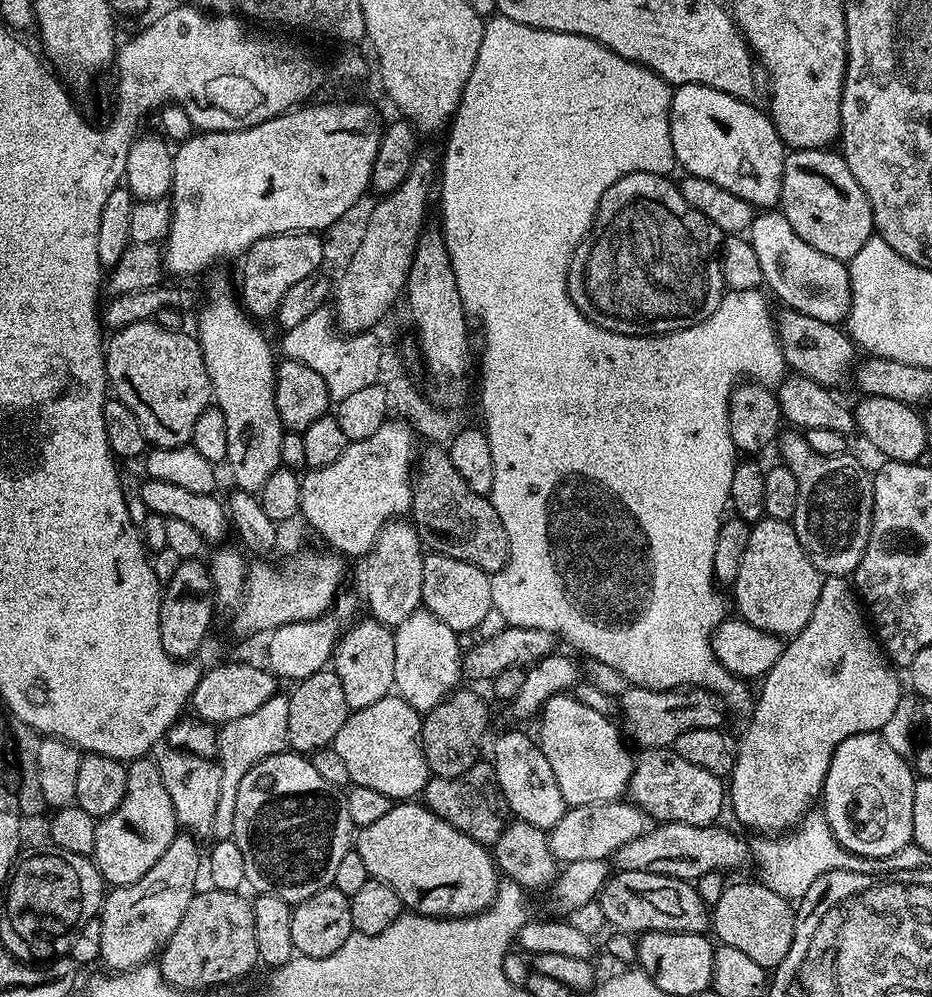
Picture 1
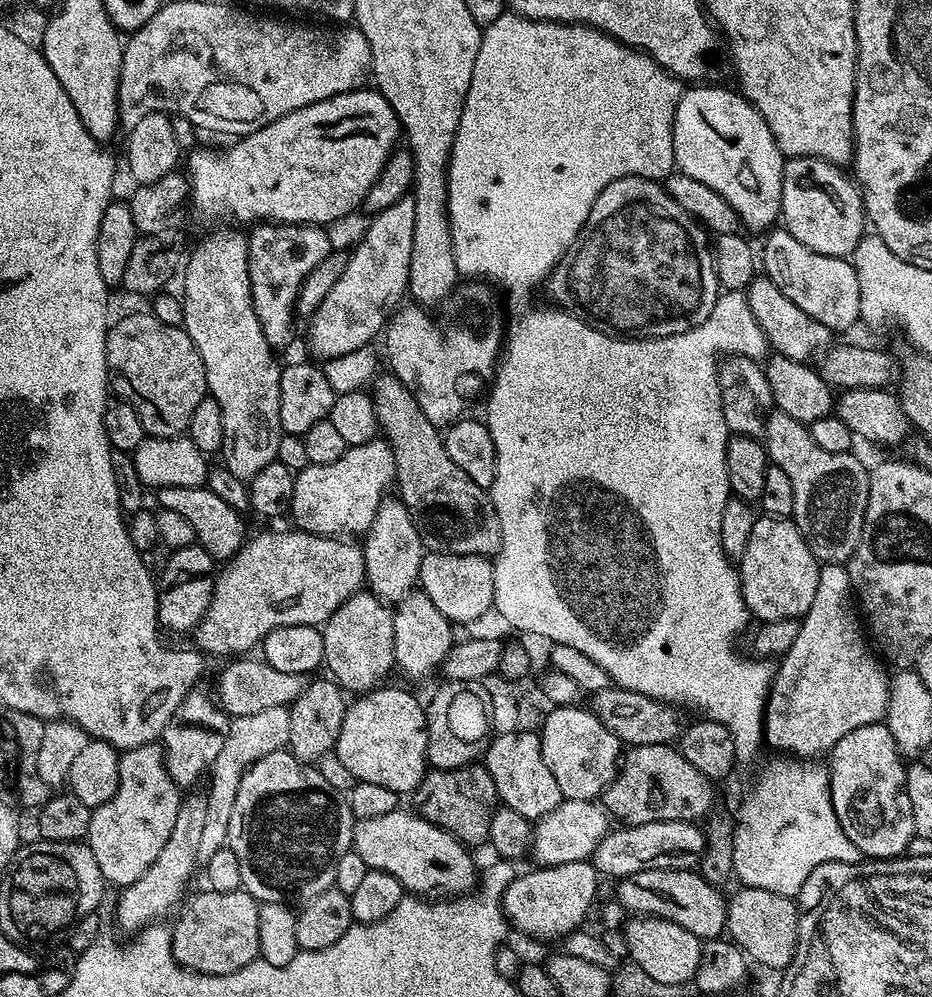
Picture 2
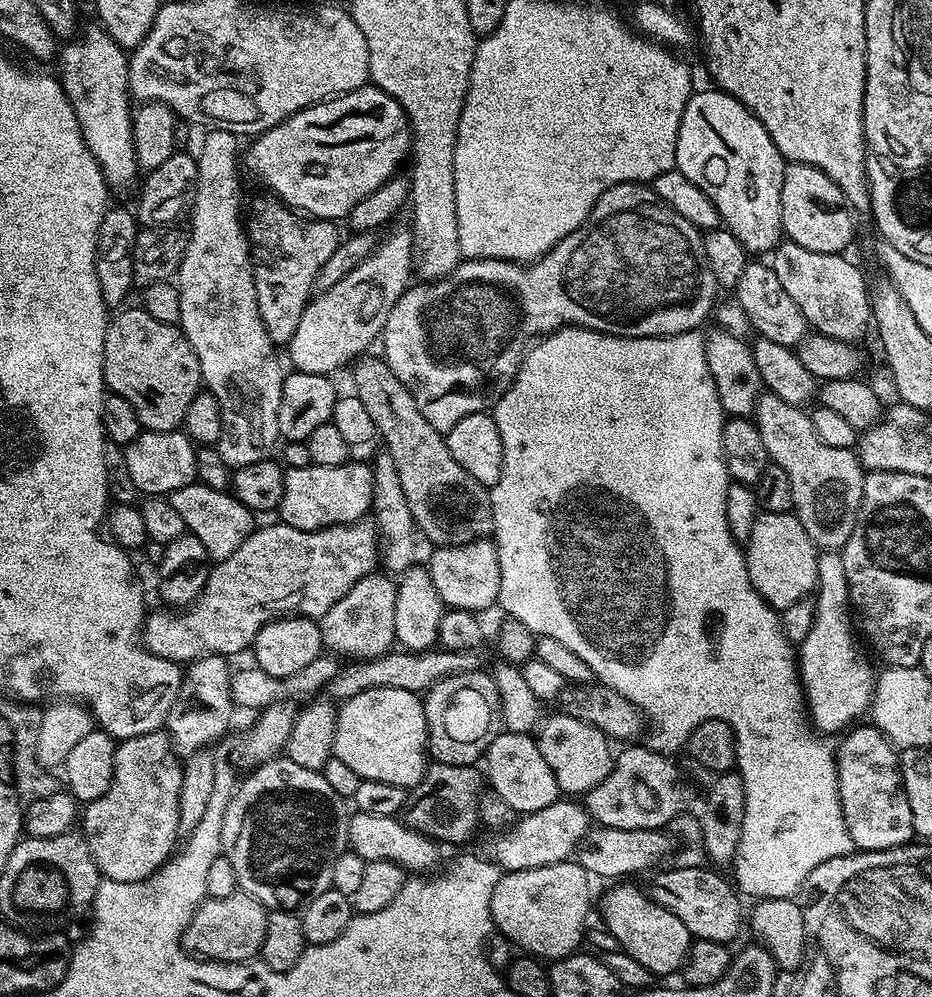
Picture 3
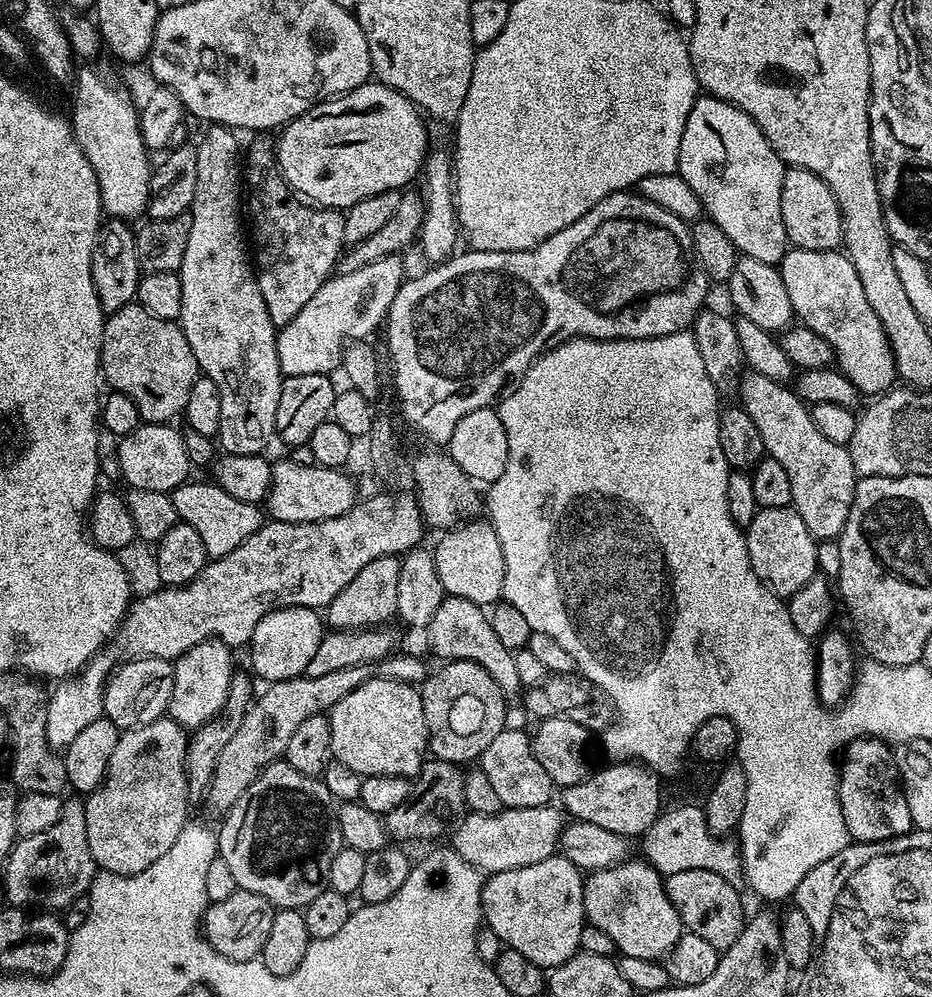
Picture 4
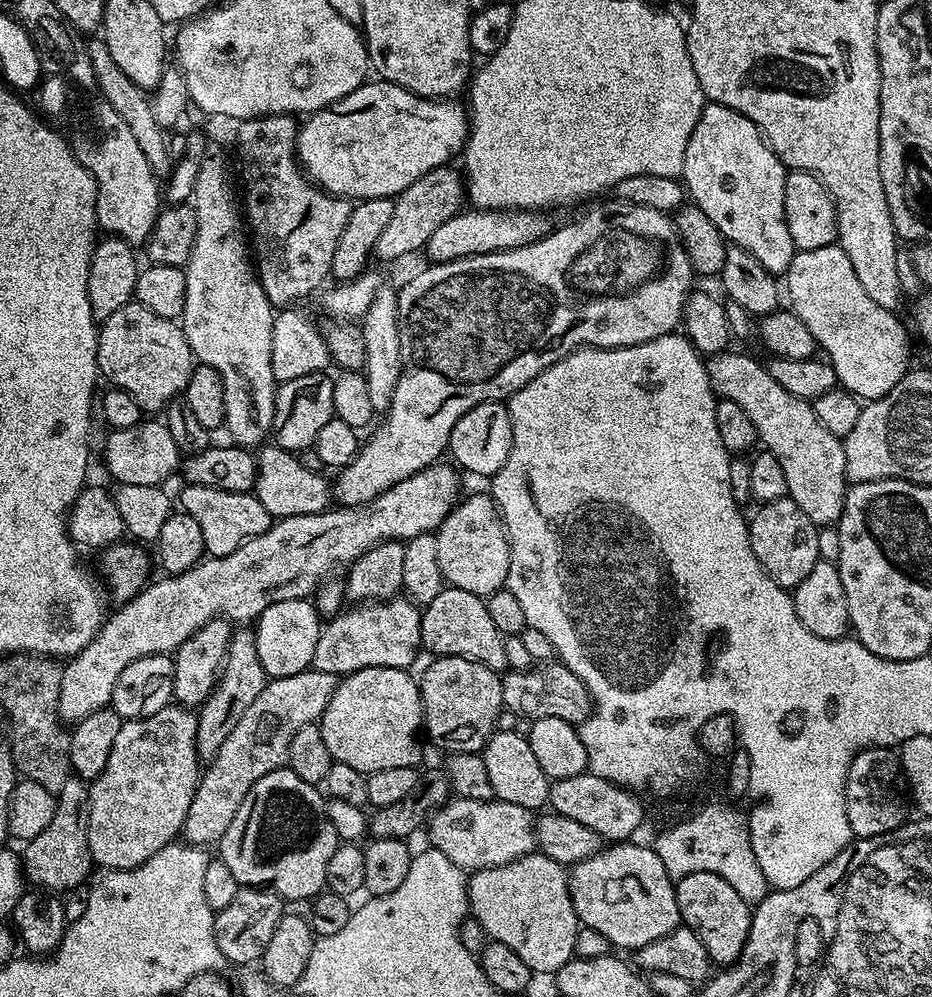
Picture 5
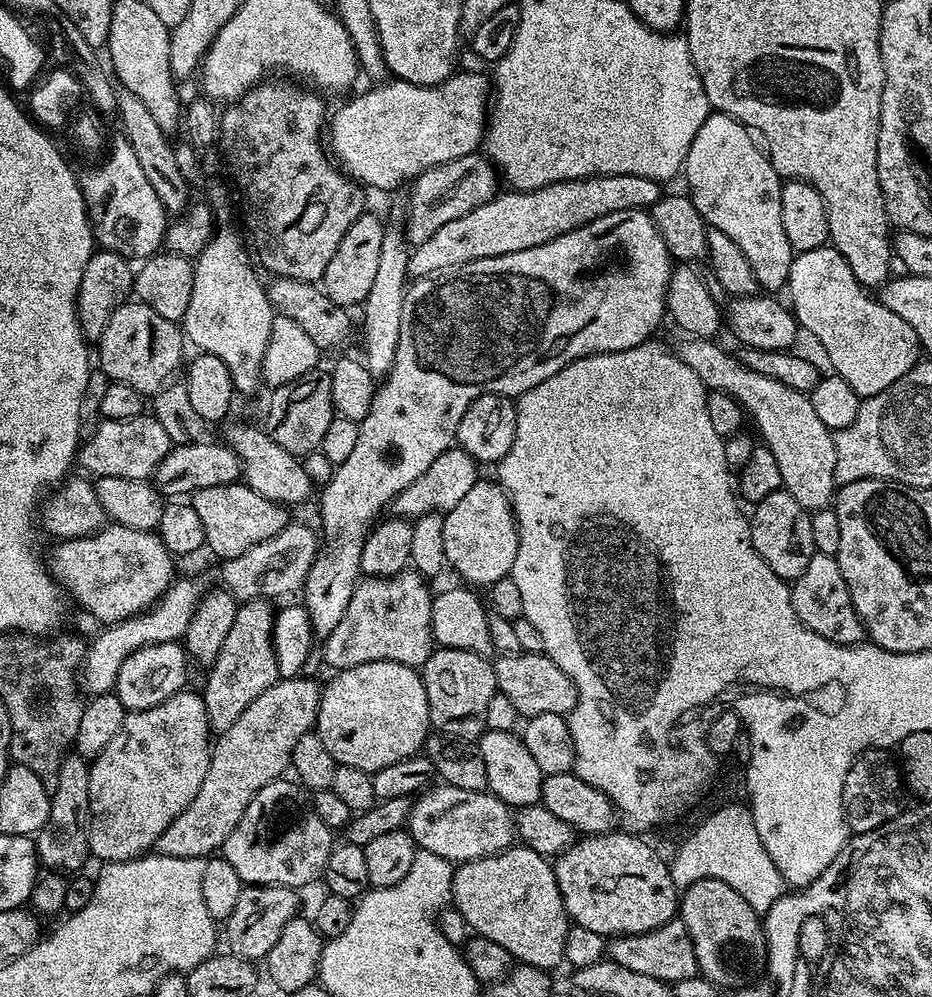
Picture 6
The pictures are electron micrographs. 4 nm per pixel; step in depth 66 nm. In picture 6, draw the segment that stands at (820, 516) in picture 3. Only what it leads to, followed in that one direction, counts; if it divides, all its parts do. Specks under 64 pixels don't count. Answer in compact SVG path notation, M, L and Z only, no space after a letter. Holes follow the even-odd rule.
M702 336L684 338L680 348L678 347L678 355L686 362L686 366L690 366L690 370L694 370L694 374L698 374L698 378L704 383L708 392L725 392L727 396L734 397L736 403L750 417L751 423L752 420L756 423L755 431L758 436L758 431L760 431L759 439L763 447L768 448L770 454L774 454L774 458L778 458L778 466L782 470L782 482L784 483L783 491L790 493L801 506L809 510L829 507L838 491L834 478L836 441L832 429L822 426L822 421L814 411L811 399L805 393L790 390L790 386L782 386L782 382L766 378L766 374L747 369L736 360L731 351L727 352L726 349L719 348L716 342L715 339Z

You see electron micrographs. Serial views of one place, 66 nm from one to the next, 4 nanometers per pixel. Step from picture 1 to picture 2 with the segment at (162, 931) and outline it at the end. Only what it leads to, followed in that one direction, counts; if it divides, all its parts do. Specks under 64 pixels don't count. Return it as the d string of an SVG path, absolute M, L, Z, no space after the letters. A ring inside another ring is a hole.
M188 794L181 799L178 818L174 818L174 830L170 830L170 838L166 838L166 846L162 846L158 858L154 858L150 870L146 870L146 874L142 874L138 882L127 885L121 891L124 893L116 904L116 924L122 931L128 932L127 934L141 932L143 928L163 921L165 919L163 916L171 917L181 901L185 899L184 891L188 888L188 879L191 878L192 870L196 864L198 866L200 860L202 830L206 830L208 805L207 795L192 795L196 794ZM176 903L178 903L177 908Z

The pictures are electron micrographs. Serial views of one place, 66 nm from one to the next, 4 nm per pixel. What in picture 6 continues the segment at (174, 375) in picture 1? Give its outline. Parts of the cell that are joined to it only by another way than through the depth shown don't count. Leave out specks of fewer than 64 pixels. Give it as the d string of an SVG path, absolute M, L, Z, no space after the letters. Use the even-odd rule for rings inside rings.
M129 302L118 306L106 322L106 330L100 335L99 371L108 375L109 381L134 386L140 395L148 398L169 383L172 371L185 359L186 337L177 322L162 318L151 306L141 302Z

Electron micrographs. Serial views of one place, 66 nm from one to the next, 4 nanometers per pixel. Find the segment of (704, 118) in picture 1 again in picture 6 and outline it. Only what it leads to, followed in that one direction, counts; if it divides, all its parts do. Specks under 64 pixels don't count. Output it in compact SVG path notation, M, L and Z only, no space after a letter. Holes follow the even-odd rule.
M713 111L706 122L702 122L702 130L698 130L690 146L688 157L684 159L682 176L688 179L687 195L692 197L704 223L709 228L722 230L722 234L726 234L726 238L730 238L730 242L734 242L734 246L746 254L746 262L750 262L750 270L761 289L772 294L779 293L779 288L781 291L788 283L794 255L790 238L786 238L786 230L782 226L782 178L774 170L765 149L754 139L753 133L734 118Z

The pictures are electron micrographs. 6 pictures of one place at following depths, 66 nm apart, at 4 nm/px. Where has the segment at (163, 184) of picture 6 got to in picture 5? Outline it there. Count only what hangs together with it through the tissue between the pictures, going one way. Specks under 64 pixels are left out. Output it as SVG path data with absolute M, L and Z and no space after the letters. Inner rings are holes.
M102 38L92 39L96 40L87 41L86 47L90 66L94 66L96 88L104 95L101 96L103 103L118 110L118 114L122 114L122 119L126 121L126 126L130 126L142 154L146 154L146 162L150 162L153 173L167 173L170 168L169 137L166 135L165 129L155 121L154 112L151 109L151 99L146 95L145 89L138 87L130 78L126 78L126 74L122 74L122 66L118 66L118 62L114 62L114 58L110 54L110 46L106 46L106 42Z

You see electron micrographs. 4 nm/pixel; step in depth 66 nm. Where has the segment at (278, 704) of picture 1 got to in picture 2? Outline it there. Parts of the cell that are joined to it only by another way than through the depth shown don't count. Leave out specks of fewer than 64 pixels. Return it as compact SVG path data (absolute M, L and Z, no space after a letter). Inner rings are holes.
M270 706L270 710L261 710L258 714L246 714L234 716L229 719L228 733L222 742L222 750L218 750L218 758L212 763L210 781L212 785L206 789L208 805L206 806L206 830L202 830L202 846L200 847L200 860L207 862L214 850L225 847L228 843L228 831L230 830L230 814L234 811L234 798L238 798L238 786L242 778L248 772L254 762L266 758L266 754L287 749L290 738L290 714L288 708L282 706Z

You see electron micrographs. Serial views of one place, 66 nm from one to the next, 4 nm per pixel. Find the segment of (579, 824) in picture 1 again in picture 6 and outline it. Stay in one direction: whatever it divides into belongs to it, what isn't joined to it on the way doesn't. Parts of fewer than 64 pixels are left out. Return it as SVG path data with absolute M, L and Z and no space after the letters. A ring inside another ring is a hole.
M441 783L440 788L436 787L429 787L413 803L412 811L408 814L406 828L412 833L412 839L416 841L417 849L430 854L438 854L438 858L463 862L465 860L477 860L483 856L495 856L496 853L504 851L505 848L513 847L514 812L509 805L503 804L497 796L493 796L487 790L483 792L458 790L458 786L450 786L445 783Z

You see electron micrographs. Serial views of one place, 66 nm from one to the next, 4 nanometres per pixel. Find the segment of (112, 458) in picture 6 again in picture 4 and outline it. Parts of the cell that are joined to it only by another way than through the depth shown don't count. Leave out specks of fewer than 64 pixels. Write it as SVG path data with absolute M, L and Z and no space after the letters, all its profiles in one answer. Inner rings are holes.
M141 423L130 434L119 437L116 456L121 464L123 483L128 483L129 489L158 490L171 494L179 484L189 479L188 471L194 466L186 454L186 442L183 431L171 423L145 424Z

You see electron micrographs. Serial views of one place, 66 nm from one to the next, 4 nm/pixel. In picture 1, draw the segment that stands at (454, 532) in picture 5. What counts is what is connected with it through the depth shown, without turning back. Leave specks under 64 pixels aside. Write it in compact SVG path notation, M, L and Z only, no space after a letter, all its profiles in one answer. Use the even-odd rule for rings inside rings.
M435 554L425 555L424 564L421 594L423 607L438 618L442 618L442 622L446 622L450 630L458 634L472 632L487 618L488 612L490 616L493 606L492 581L489 573L470 562Z

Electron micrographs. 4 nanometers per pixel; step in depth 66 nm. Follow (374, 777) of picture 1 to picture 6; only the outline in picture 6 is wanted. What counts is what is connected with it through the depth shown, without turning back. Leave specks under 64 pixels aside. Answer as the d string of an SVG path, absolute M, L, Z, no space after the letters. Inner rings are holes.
M383 660L382 662L366 662L362 666L354 666L353 668L341 668L333 676L336 677L328 685L326 683L323 685L314 731L317 736L322 738L322 742L326 742L326 750L330 750L330 754L336 759L337 765L345 764L346 766L354 766L354 770L373 773L382 770L382 766L394 766L394 762L402 762L402 758L415 756L423 749L424 741L430 735L430 725L428 722L426 686L424 685L423 675L417 669L406 666L405 664L399 664L398 662Z

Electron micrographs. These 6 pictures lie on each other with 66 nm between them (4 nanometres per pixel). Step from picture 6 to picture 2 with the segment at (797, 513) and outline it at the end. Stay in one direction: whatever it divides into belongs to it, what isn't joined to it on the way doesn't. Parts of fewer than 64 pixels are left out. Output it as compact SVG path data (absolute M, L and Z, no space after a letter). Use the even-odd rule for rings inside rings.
M757 515L754 530L750 530L746 554L742 554L738 562L740 593L749 613L765 624L800 620L814 602L820 566L795 520L783 516Z

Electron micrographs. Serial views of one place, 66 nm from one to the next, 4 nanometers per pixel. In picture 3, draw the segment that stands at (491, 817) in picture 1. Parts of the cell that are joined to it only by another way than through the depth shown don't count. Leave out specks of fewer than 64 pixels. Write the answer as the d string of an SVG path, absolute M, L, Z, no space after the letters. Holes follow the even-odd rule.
M429 763L424 777L410 790L410 799L402 813L404 824L441 845L464 844L480 824L478 802L485 788L485 777L476 764Z

